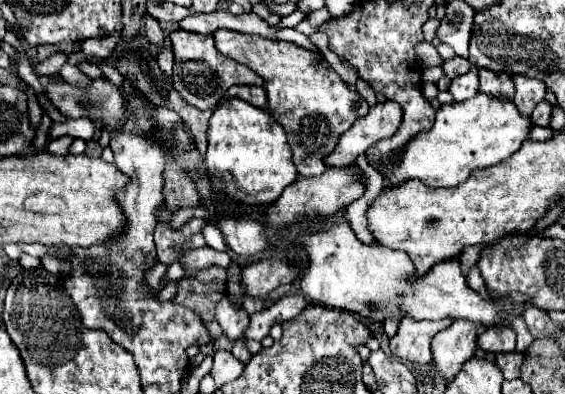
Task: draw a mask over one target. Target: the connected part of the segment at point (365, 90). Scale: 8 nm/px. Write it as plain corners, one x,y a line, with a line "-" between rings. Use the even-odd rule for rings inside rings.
358,79
358,82
356,82
356,91
362,96
362,98
368,103
370,107
377,104
376,100
376,93
374,90
366,83
363,82
362,79

